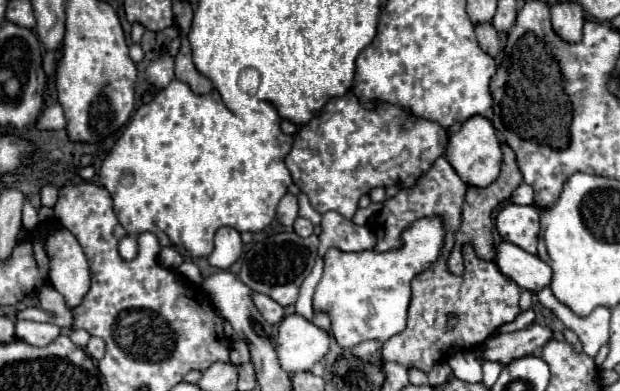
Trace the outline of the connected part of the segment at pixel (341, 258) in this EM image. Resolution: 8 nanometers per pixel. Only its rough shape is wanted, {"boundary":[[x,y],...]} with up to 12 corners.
{"boundary":[[416,219],[386,253],[328,249],[314,313],[340,347],[406,327],[410,283],[444,247]]}

